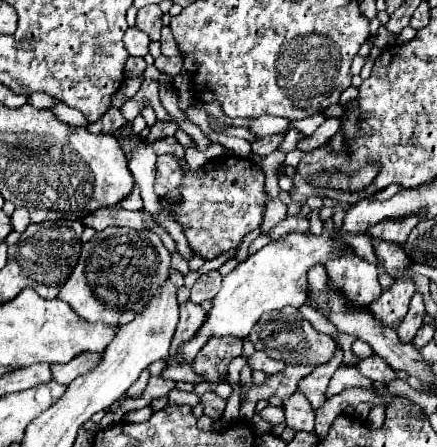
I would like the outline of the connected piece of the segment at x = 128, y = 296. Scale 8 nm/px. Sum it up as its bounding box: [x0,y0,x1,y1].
[59,227,171,329]

